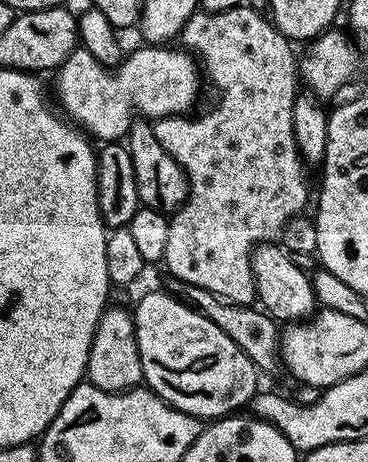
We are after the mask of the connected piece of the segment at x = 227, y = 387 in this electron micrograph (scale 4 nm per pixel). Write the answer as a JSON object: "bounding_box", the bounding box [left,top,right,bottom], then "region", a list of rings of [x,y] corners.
{"bounding_box":[132,292,259,418],"region":[[[149,292],[137,304],[137,312],[132,313],[137,349],[141,359],[141,375],[150,392],[166,400],[172,408],[178,408],[189,416],[198,418],[224,418],[250,403],[259,391],[257,376],[259,370],[239,350],[239,346],[215,322],[211,322],[194,308],[190,308],[184,299],[168,296],[165,292]]]}

